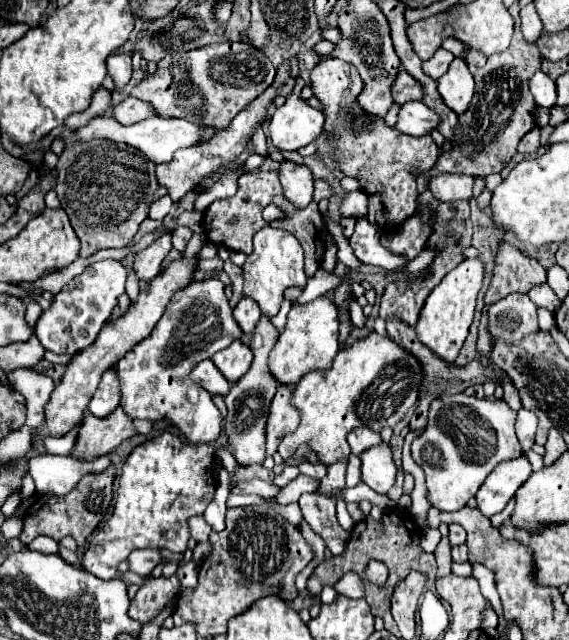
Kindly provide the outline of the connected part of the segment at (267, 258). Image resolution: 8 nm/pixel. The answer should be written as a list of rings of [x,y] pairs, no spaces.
[[[266,226],[254,236],[254,252],[242,266],[244,270],[244,294],[254,298],[266,316],[276,316],[280,302],[284,300],[284,290],[288,286],[306,286],[304,274],[304,252],[300,242],[286,230]]]

